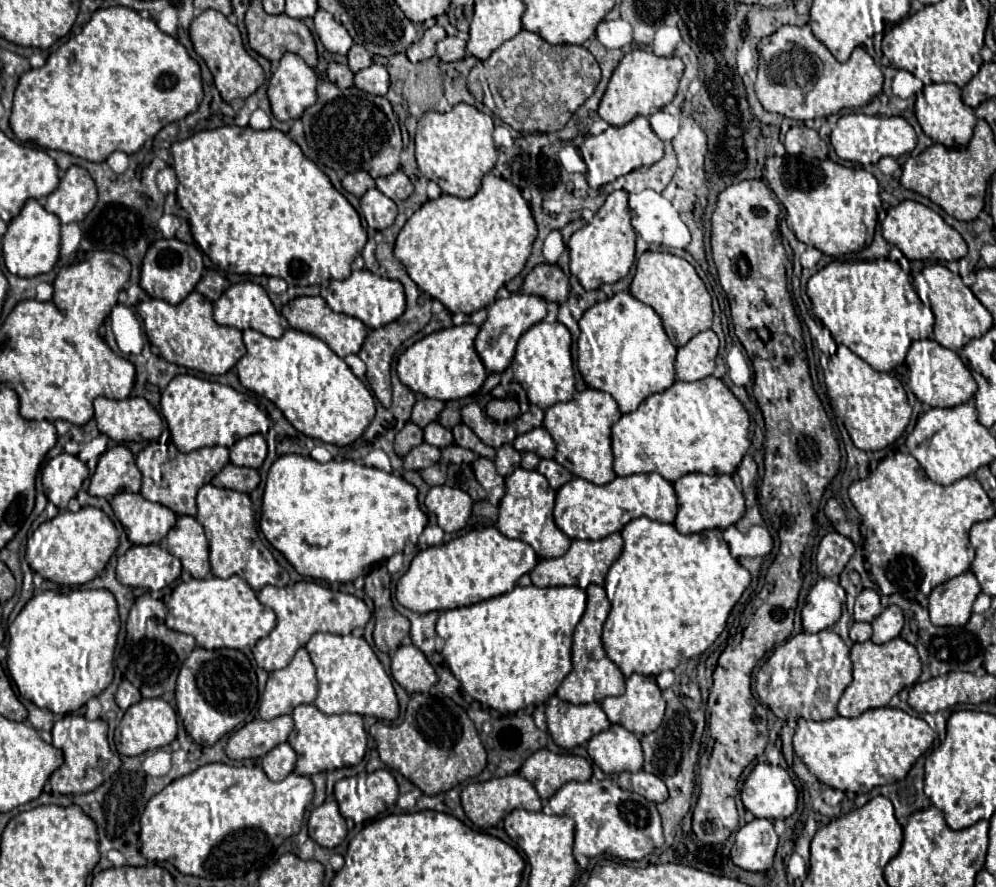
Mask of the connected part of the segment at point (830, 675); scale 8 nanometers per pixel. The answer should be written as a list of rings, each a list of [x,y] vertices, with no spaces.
[[[824,629],[820,633],[798,633],[780,645],[756,675],[756,693],[760,701],[780,719],[794,723],[800,717],[812,721],[834,719],[836,705],[852,681],[852,661],[848,647],[838,633]]]

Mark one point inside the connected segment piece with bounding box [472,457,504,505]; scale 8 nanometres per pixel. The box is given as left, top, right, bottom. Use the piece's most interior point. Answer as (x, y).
(486, 473)

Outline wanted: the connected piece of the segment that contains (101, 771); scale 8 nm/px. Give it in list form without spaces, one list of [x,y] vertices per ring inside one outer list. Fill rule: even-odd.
[[[64,715],[58,719],[52,727],[54,747],[58,747],[64,753],[64,763],[60,769],[56,769],[50,777],[50,785],[54,793],[62,795],[80,795],[90,793],[98,785],[102,785],[114,771],[120,767],[120,759],[114,759],[114,753],[108,745],[108,723],[102,719],[88,721],[82,715]]]

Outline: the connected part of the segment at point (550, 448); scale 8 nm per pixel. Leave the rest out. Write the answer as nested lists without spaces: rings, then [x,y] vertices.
[[[536,427],[524,435],[518,435],[512,445],[520,453],[532,451],[538,457],[546,457],[546,459],[554,457],[554,451],[556,451],[556,445],[554,445],[550,433],[546,431],[546,427]]]

